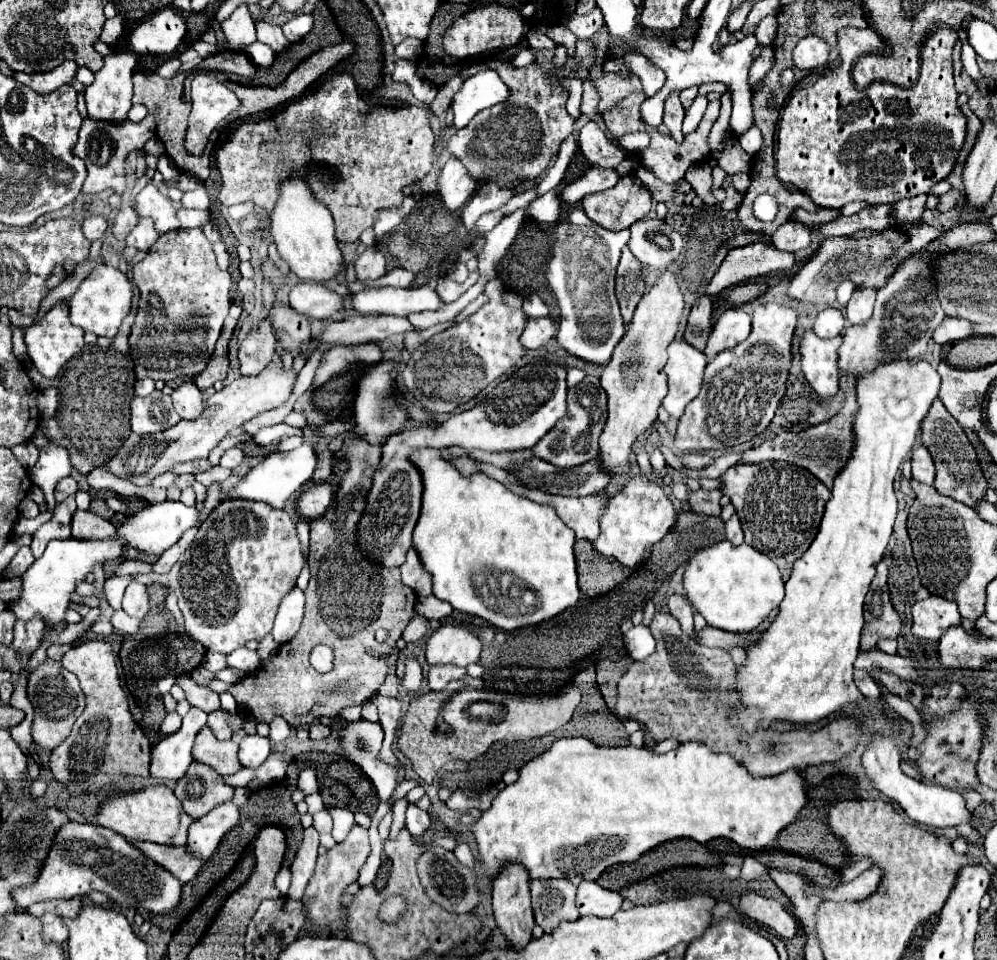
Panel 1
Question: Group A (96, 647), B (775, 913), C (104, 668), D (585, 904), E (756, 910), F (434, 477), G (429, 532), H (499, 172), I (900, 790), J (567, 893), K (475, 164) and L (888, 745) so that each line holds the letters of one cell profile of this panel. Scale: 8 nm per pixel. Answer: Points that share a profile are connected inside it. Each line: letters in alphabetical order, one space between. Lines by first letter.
A C
B E
D
F G
H K
I L
J

